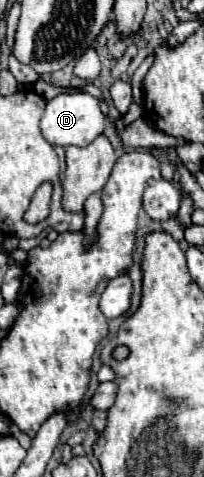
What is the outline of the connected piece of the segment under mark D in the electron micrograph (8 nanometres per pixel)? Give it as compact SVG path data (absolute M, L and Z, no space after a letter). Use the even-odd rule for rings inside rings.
M87 92L77 94L59 94L53 100L47 100L45 114L41 118L41 134L51 146L87 146L93 142L105 126L105 116L99 108L99 102L95 96Z

